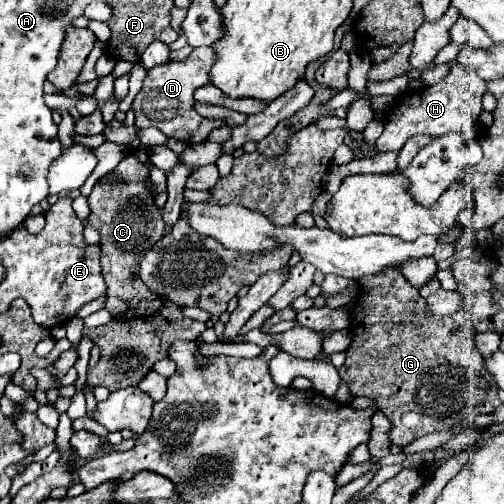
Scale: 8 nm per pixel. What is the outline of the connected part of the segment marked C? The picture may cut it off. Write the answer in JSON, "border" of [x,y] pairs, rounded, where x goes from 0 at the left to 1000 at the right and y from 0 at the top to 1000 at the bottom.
{"border":[[[254,306],[218,349],[238,349],[246,361],[222,377],[214,377],[214,365],[202,365],[202,361],[187,369],[183,385],[175,389],[183,425],[167,444],[187,448],[202,468],[198,528],[202,528],[202,552],[210,563],[206,611],[218,619],[218,627],[234,627],[250,619],[254,611],[266,611],[278,595],[313,591],[310,583],[290,579],[270,540],[274,540],[278,516],[286,512],[286,500],[294,500],[325,468],[325,440],[321,440],[317,413],[294,405],[294,377],[286,373],[286,357],[294,357],[298,333],[278,325],[266,306]]]}

